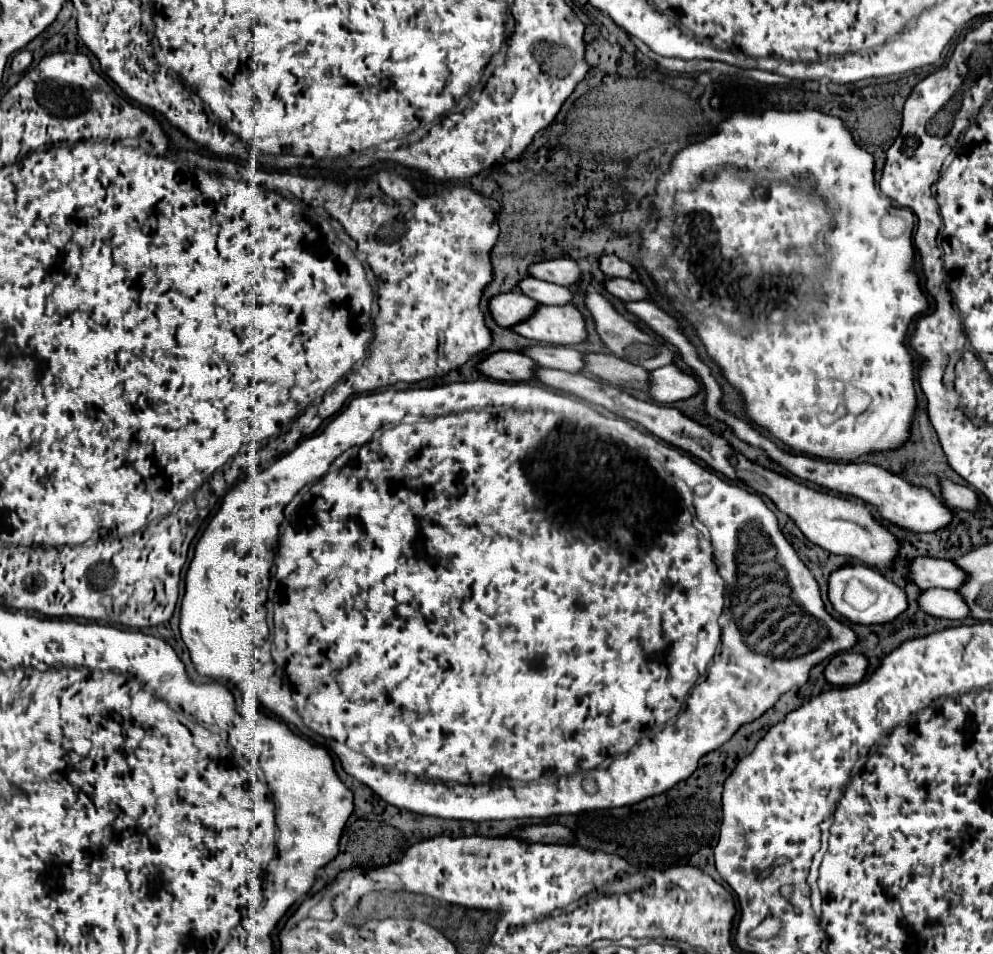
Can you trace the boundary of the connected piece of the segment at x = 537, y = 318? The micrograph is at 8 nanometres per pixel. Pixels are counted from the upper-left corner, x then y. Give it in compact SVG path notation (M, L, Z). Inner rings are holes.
M539 304L527 320L511 326L511 330L523 338L541 344L569 346L583 342L587 338L585 320L573 304L563 304L563 306Z

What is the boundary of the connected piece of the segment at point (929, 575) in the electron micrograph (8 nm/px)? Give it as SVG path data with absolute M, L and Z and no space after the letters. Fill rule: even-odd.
M917 556L909 562L909 580L915 582L921 590L927 588L957 590L959 584L963 584L965 574L951 560Z

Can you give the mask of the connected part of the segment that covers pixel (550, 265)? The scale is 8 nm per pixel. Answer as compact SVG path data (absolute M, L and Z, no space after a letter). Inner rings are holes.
M553 258L553 260L531 264L529 276L545 280L545 282L553 282L553 284L569 286L579 280L579 266L571 258Z

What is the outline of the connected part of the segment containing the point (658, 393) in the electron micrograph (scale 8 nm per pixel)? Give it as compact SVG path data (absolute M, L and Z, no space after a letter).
M661 366L649 372L647 394L655 402L677 402L697 394L699 382L691 374L683 374L677 366Z

